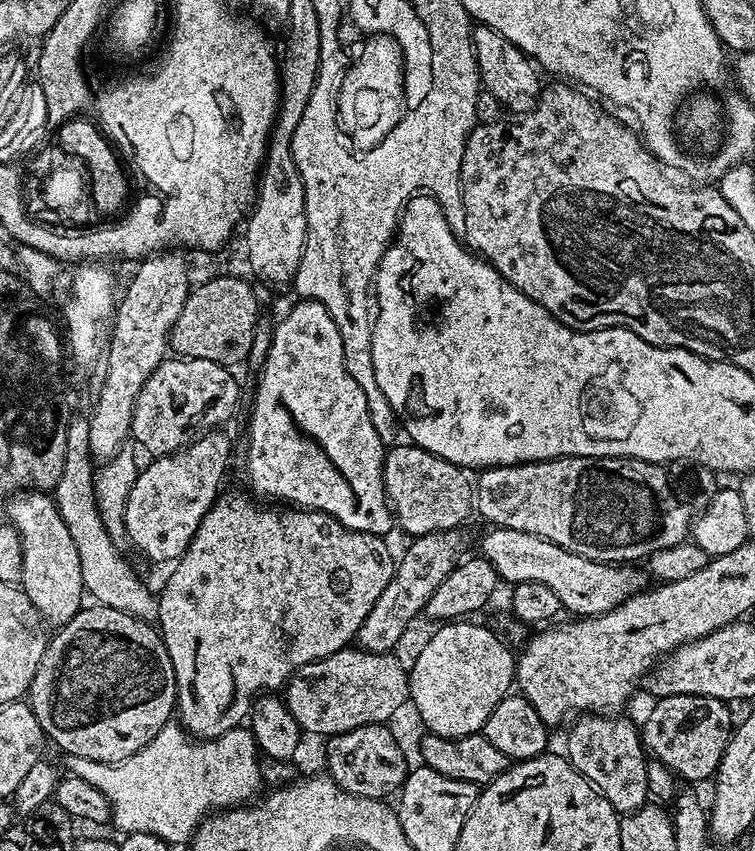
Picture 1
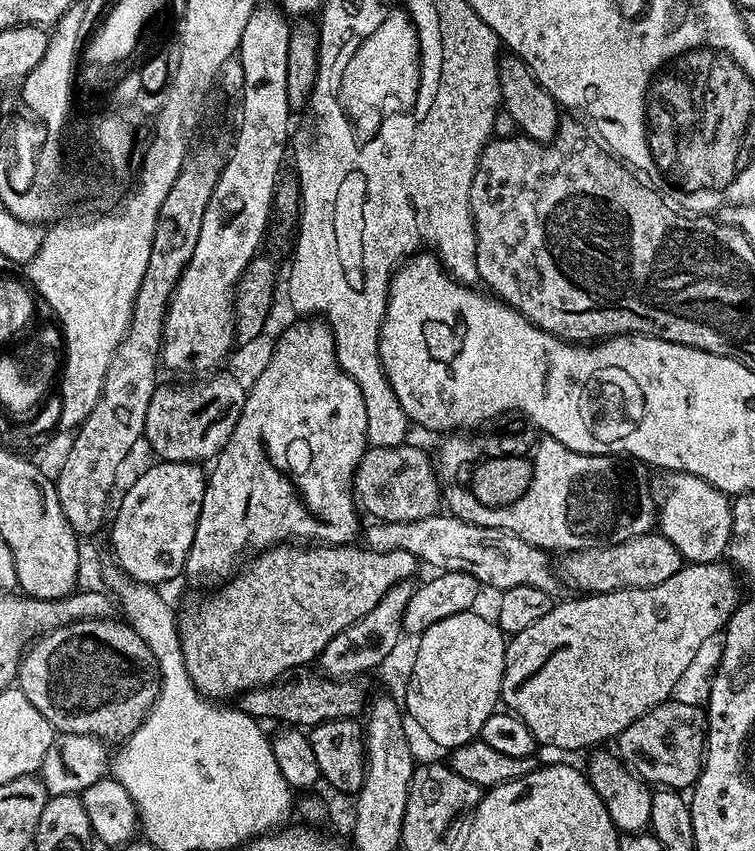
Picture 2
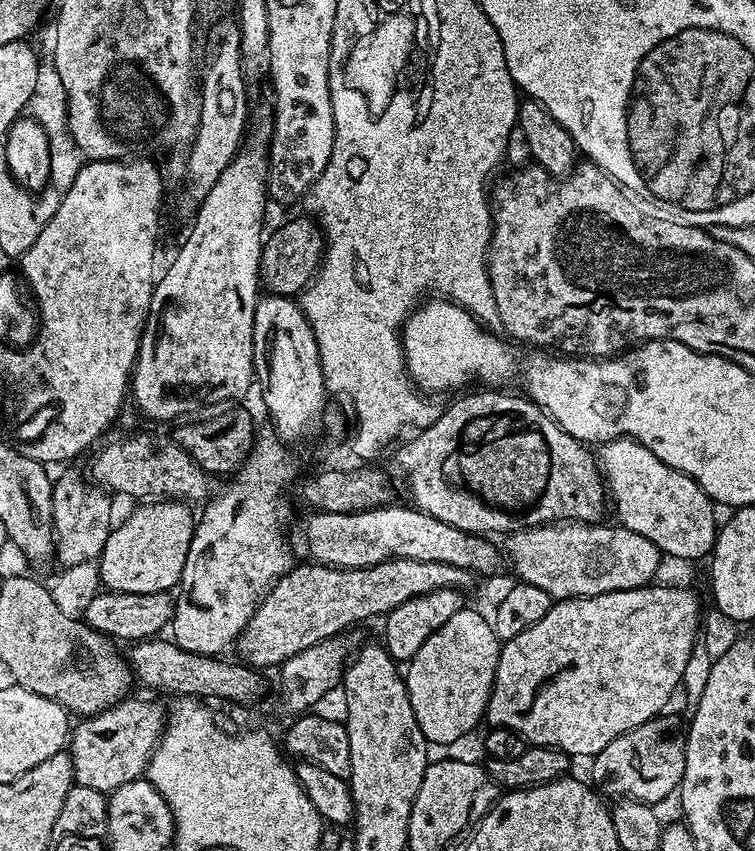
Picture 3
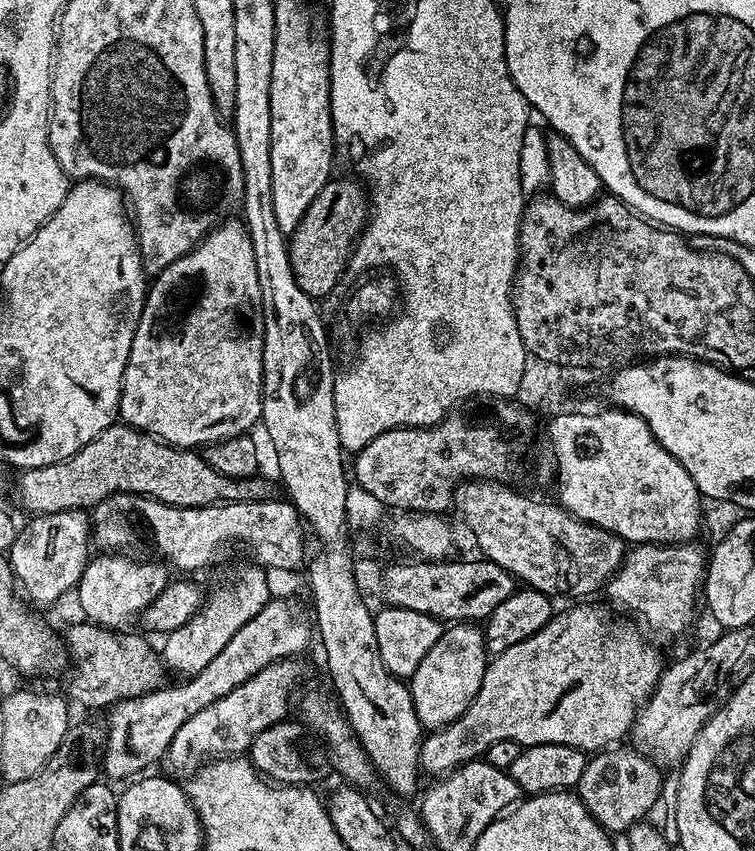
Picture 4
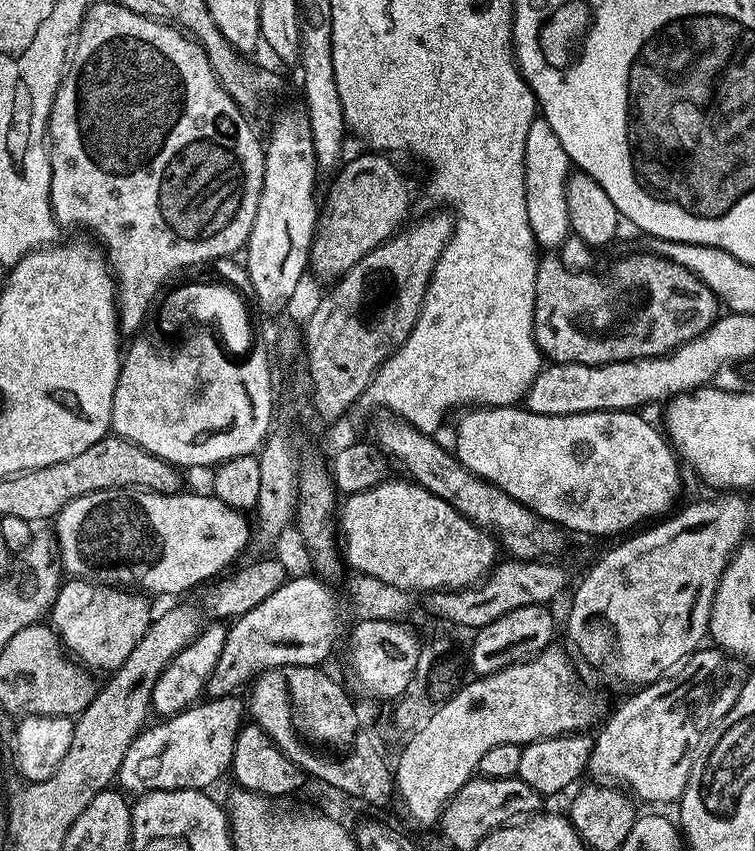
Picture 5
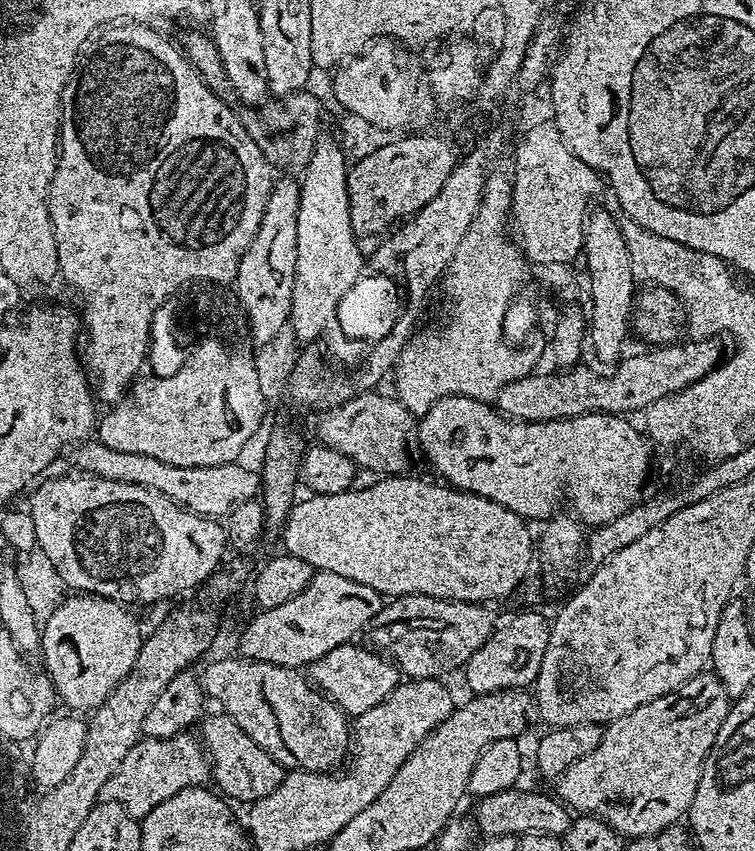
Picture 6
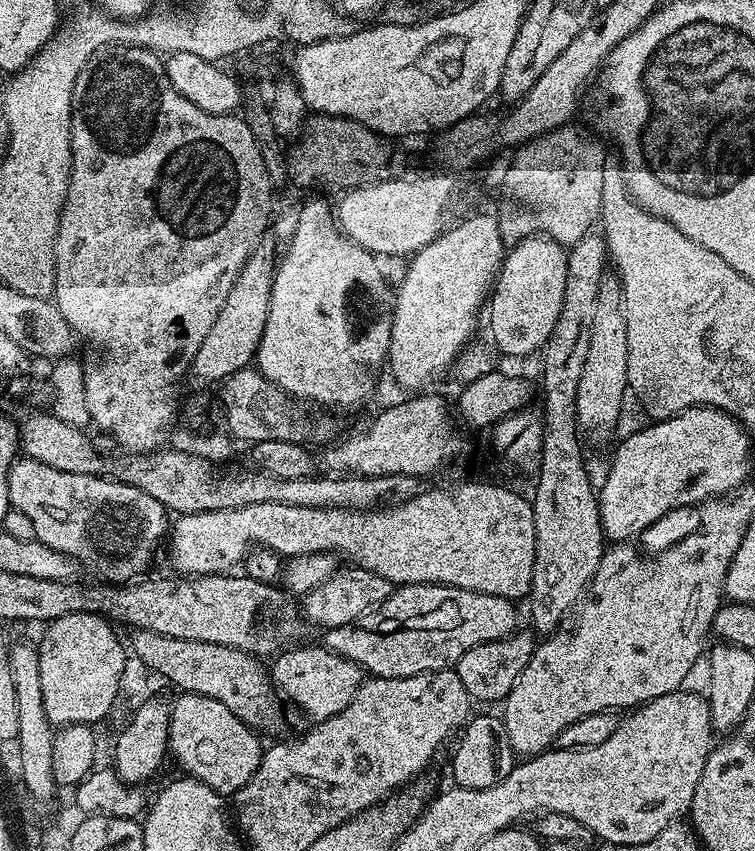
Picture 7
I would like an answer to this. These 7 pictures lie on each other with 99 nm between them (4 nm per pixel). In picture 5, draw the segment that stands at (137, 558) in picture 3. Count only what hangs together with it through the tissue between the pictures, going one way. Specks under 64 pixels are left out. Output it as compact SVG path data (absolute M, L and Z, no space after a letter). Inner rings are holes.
M68 578L61 583L56 600L52 603L50 624L56 629L60 643L85 669L96 674L111 674L122 662L126 662L130 650L138 646L152 625L154 611L148 600L147 595L136 590Z

